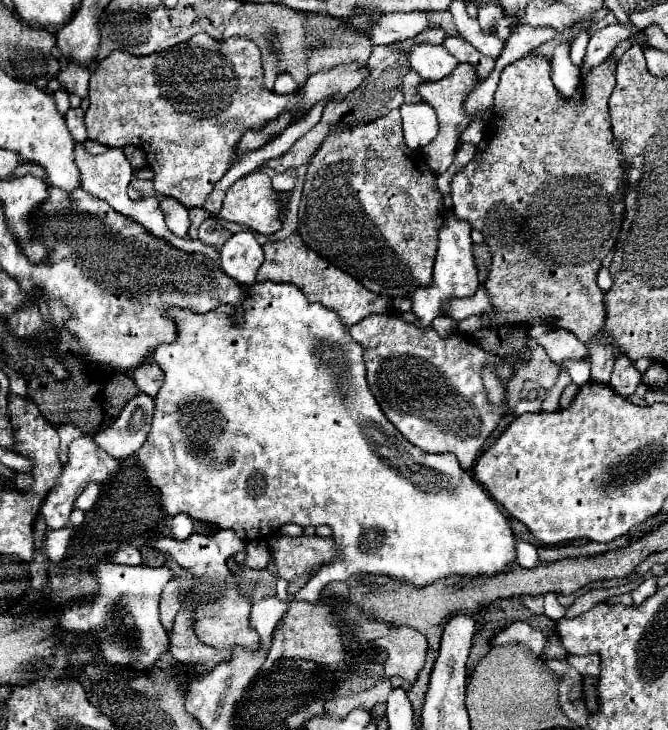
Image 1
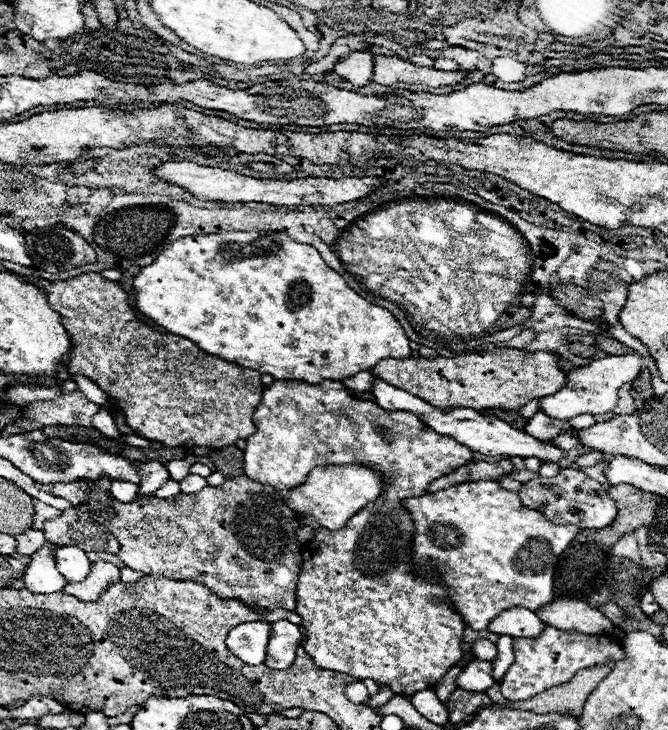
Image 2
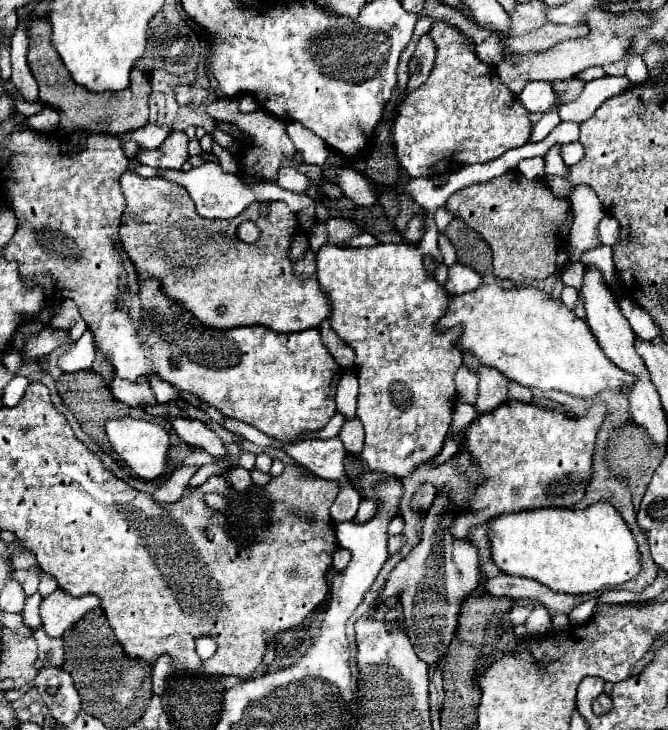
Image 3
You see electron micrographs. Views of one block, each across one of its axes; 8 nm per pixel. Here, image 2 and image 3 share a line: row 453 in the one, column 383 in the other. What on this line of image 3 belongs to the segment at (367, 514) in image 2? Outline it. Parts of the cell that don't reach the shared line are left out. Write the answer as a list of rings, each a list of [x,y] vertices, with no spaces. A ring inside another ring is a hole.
[[[560,122],[542,142],[528,142],[516,150],[508,150],[500,158],[490,160],[486,164],[462,166],[460,170],[452,172],[448,182],[440,188],[436,188],[430,178],[416,178],[416,180],[410,178],[410,182],[404,186],[396,184],[394,186],[396,192],[406,192],[420,204],[418,205],[407,197],[398,196],[400,212],[395,222],[397,229],[402,234],[405,233],[407,227],[406,219],[411,219],[410,216],[414,212],[420,212],[420,206],[426,213],[427,232],[418,246],[410,246],[410,244],[402,242],[402,244],[378,244],[378,246],[370,246],[370,248],[336,248],[330,244],[320,248],[320,252],[316,256],[316,272],[318,272],[318,282],[320,282],[322,292],[330,298],[330,318],[328,318],[330,328],[344,342],[348,342],[356,352],[354,370],[356,370],[356,376],[360,382],[356,416],[362,420],[364,432],[366,432],[364,450],[360,456],[372,472],[384,472],[384,474],[404,478],[404,476],[410,476],[424,462],[430,462],[432,458],[436,458],[448,436],[452,410],[456,404],[454,376],[462,364],[462,352],[458,348],[458,338],[460,338],[462,330],[458,326],[448,328],[448,330],[438,330],[438,322],[448,310],[450,294],[446,292],[444,286],[440,286],[434,278],[430,278],[430,274],[426,272],[424,262],[422,262],[422,258],[427,253],[438,253],[439,251],[439,255],[441,255],[436,240],[439,234],[434,221],[436,210],[446,204],[446,200],[450,198],[452,192],[456,192],[464,186],[470,186],[470,184],[490,182],[490,180],[506,174],[508,170],[516,168],[522,158],[542,156],[550,150],[550,146],[566,144],[572,140],[578,140],[578,124]]]

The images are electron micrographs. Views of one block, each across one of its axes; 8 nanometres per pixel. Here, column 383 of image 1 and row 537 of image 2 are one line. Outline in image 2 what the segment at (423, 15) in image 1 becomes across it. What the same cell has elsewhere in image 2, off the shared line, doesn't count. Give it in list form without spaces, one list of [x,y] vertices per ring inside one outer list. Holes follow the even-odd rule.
[[[26,530],[24,534],[20,534],[16,538],[18,542],[18,554],[22,556],[32,556],[36,550],[40,550],[44,544],[46,544],[46,538],[44,538],[44,532],[42,530]]]

